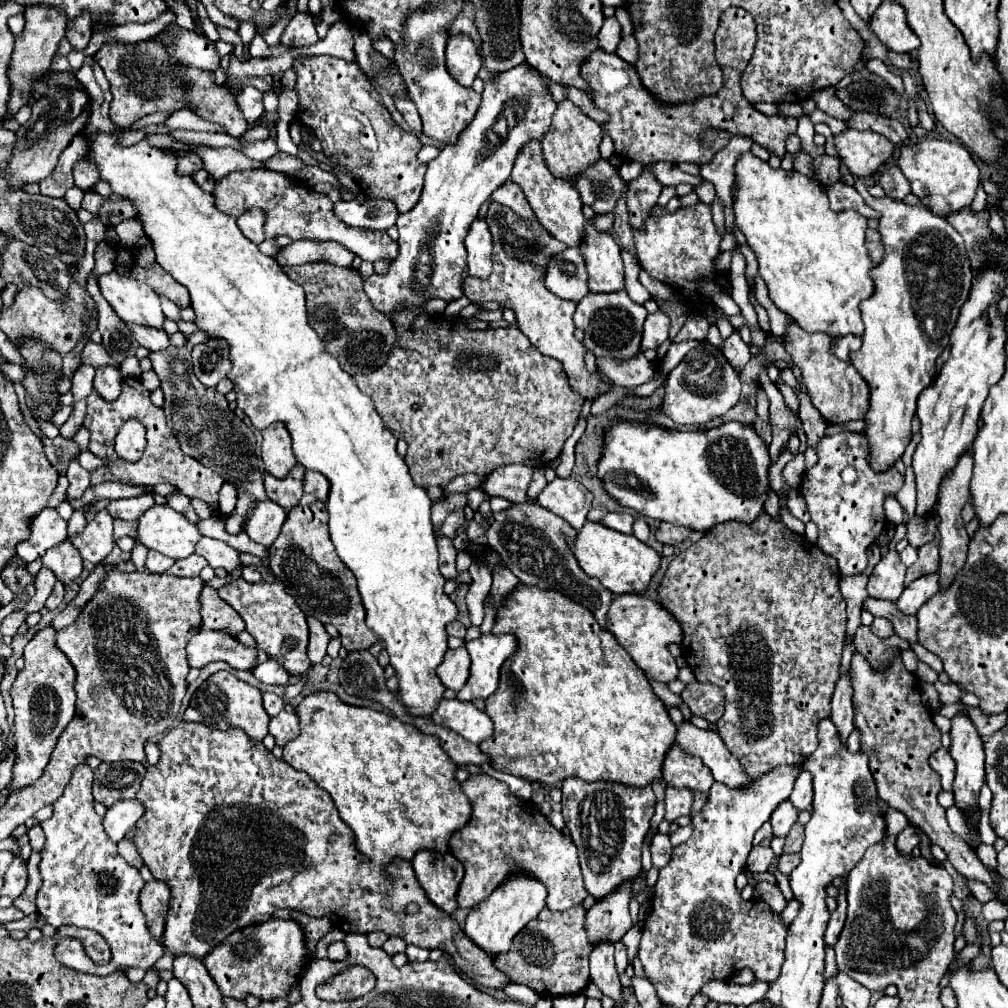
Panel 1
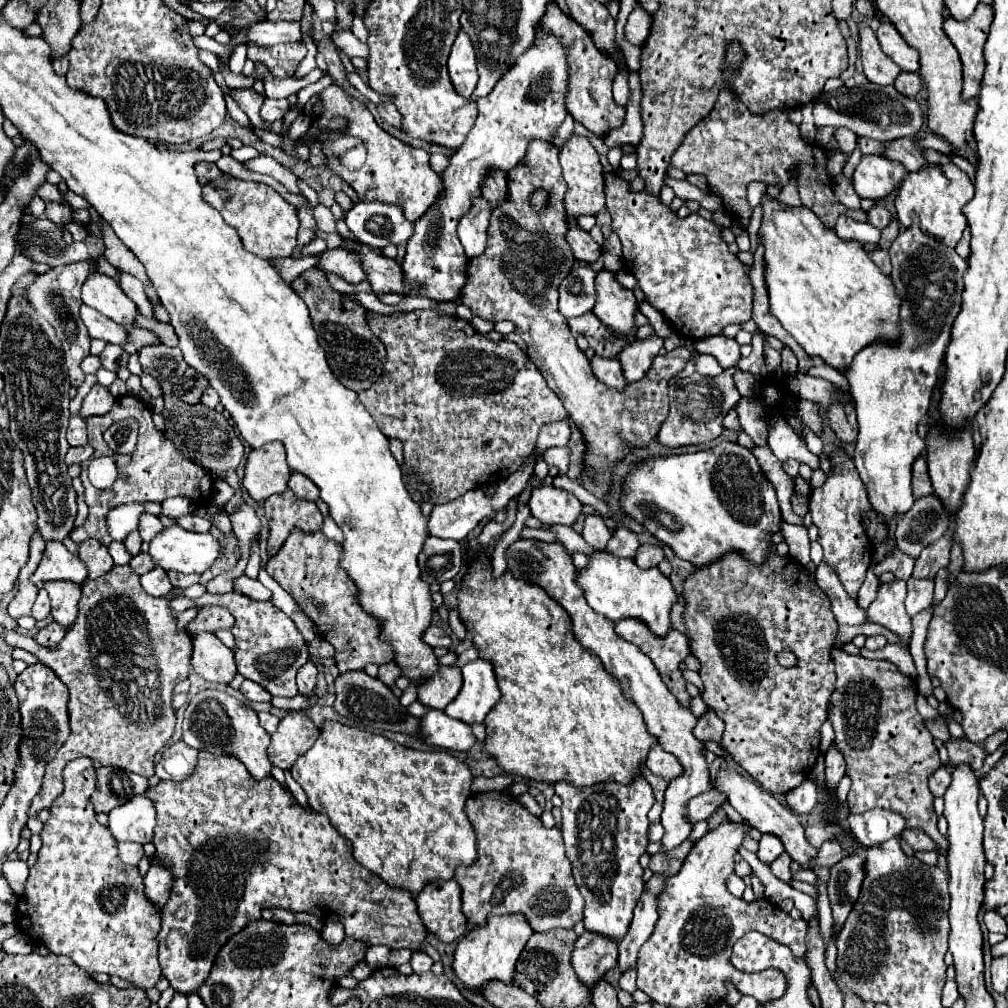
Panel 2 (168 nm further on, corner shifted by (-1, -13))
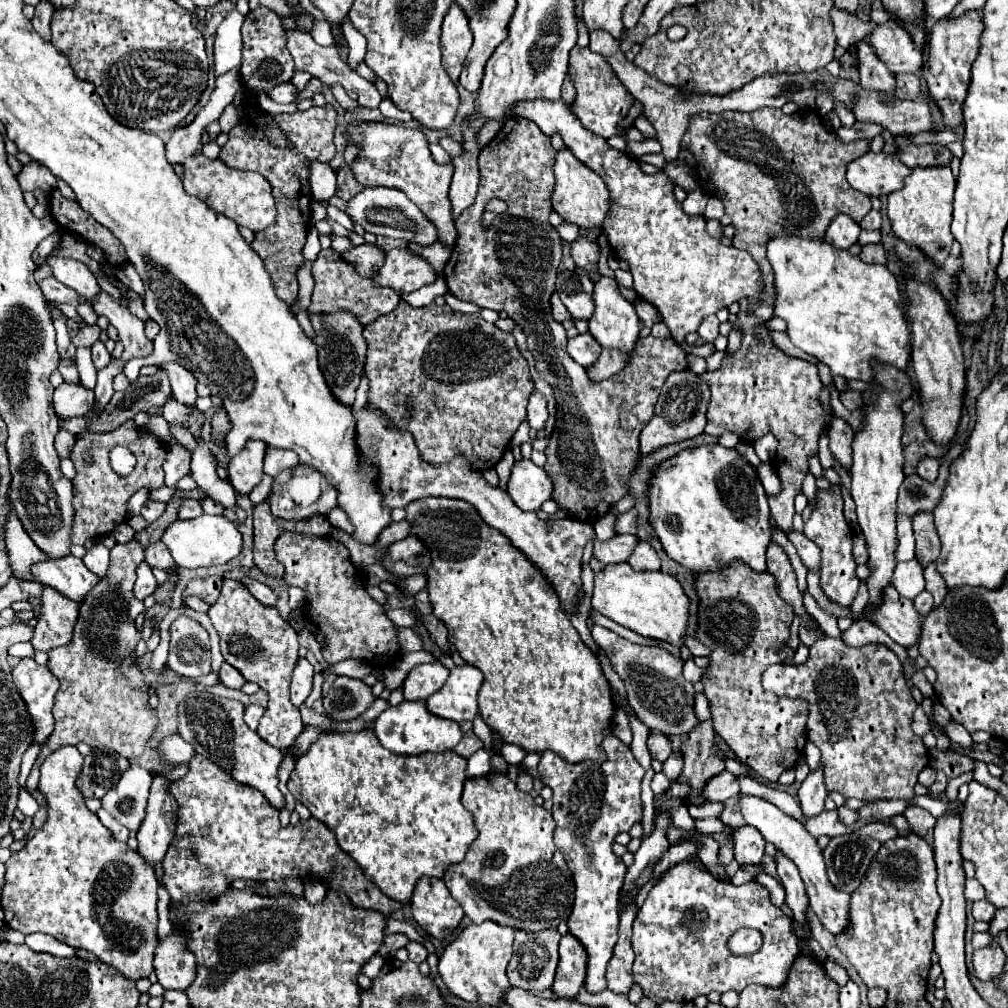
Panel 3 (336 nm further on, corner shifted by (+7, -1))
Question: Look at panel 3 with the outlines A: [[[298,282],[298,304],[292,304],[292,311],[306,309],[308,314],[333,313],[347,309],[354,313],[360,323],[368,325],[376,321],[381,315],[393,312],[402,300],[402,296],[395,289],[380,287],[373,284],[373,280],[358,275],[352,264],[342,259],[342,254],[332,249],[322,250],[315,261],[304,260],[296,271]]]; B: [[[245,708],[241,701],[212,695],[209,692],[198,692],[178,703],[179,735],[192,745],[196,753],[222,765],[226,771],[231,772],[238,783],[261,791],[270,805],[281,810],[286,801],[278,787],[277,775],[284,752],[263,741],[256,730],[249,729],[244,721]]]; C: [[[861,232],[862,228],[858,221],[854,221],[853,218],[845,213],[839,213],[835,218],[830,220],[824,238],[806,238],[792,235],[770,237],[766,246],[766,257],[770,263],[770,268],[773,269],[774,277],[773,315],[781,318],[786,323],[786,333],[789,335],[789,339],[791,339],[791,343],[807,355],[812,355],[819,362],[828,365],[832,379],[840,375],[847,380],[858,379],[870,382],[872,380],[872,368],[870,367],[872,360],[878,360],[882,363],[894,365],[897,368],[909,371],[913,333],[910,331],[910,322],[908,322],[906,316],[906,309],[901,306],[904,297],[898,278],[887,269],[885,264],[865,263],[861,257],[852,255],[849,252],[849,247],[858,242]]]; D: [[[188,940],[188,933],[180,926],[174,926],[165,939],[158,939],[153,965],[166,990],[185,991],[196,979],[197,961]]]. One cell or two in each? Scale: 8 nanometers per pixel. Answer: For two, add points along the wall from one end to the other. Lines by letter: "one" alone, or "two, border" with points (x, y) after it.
A: two, border (313, 262), (311, 267), (313, 289), (310, 303), (306, 310)
B: one
C: two, border (823, 240), (827, 240), (835, 247), (848, 250)
D: one

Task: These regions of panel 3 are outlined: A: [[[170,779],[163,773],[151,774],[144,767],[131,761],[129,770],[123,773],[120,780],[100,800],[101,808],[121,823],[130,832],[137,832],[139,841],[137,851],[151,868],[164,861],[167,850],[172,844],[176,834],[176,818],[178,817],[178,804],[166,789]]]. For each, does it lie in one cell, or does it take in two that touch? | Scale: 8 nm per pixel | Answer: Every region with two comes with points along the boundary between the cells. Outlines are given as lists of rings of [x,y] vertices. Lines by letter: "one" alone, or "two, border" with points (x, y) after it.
A: two, border (154, 774), (149, 788), (144, 818), (137, 831)

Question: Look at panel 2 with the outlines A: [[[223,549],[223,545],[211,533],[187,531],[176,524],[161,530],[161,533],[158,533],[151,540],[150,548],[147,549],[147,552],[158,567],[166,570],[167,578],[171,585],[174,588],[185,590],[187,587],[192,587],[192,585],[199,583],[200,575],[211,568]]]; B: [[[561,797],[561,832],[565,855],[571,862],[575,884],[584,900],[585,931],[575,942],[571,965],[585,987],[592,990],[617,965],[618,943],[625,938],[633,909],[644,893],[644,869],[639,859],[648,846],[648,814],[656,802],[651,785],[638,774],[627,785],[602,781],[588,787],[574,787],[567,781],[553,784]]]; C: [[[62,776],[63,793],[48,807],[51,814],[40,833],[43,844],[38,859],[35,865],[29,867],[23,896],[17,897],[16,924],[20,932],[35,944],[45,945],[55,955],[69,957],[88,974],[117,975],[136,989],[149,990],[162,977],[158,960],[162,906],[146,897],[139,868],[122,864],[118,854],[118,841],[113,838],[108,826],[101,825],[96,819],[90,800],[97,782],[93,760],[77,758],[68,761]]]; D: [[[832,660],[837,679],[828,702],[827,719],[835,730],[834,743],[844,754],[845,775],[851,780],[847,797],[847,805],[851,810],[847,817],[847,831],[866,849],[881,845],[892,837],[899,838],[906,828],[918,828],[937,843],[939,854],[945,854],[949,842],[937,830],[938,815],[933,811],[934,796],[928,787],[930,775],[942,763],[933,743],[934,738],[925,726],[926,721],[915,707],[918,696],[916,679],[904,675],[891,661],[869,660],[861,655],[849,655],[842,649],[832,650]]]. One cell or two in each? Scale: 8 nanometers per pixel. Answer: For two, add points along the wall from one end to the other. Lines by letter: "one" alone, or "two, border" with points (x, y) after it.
A: two, border (166, 570), (172, 569), (179, 572), (195, 573), (199, 576)
B: two, border (585, 930), (602, 934), (617, 944)
C: one
D: two, border (851, 814), (876, 807), (894, 810), (905, 820), (906, 827)

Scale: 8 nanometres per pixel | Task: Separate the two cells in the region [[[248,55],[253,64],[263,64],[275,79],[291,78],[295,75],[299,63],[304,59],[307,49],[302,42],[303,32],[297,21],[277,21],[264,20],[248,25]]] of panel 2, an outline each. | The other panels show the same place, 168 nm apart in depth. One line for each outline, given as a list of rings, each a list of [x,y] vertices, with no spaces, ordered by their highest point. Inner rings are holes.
[[[264,20],[248,25],[248,43],[271,46],[277,44],[288,44],[302,42],[303,32],[297,21]]]
[[[303,42],[271,46],[247,43],[247,58],[253,64],[265,65],[275,79],[291,78],[307,53],[305,46]]]

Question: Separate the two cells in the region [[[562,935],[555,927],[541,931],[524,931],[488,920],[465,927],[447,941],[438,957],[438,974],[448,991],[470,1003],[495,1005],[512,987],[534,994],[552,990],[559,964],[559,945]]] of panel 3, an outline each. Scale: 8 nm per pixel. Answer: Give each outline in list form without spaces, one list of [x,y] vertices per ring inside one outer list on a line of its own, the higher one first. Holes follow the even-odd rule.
[[[488,920],[465,927],[458,935],[447,941],[438,957],[438,974],[448,991],[470,1003],[495,1005],[503,1003],[506,991],[512,989],[506,970],[512,959],[512,945],[516,928]]]
[[[555,927],[541,931],[524,931],[516,929],[512,945],[512,959],[506,974],[512,987],[521,988],[534,994],[552,990],[559,964],[559,945],[562,935]]]

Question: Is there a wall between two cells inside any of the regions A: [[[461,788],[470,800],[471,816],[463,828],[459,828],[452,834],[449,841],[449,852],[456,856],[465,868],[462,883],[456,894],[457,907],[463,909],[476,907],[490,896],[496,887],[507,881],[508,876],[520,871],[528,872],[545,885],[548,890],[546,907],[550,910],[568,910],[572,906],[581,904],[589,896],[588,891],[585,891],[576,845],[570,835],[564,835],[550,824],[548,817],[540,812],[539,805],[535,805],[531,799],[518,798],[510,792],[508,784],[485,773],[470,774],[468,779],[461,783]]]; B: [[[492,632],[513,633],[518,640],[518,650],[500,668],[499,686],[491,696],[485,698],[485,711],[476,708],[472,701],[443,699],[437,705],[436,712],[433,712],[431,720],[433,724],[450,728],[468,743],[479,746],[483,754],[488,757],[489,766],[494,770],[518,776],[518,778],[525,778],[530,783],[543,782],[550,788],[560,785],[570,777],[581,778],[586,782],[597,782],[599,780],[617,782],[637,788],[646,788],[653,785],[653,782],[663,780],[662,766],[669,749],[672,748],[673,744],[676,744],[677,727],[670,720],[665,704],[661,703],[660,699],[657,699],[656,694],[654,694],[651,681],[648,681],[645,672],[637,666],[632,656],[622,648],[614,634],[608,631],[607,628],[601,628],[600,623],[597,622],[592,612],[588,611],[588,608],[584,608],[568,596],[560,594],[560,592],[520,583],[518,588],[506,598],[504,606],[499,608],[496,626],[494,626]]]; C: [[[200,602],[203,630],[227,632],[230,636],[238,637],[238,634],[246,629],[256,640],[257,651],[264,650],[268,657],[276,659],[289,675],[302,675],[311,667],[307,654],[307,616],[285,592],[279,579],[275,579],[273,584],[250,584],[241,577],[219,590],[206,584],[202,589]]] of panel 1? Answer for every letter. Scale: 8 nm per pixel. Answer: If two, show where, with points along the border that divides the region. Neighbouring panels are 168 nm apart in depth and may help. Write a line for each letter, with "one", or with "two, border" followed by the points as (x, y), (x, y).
A: one
B: two, border (485, 711), (492, 722), (492, 733), (478, 745)
C: two, border (219, 590), (218, 595), (239, 615), (243, 620), (245, 628)

